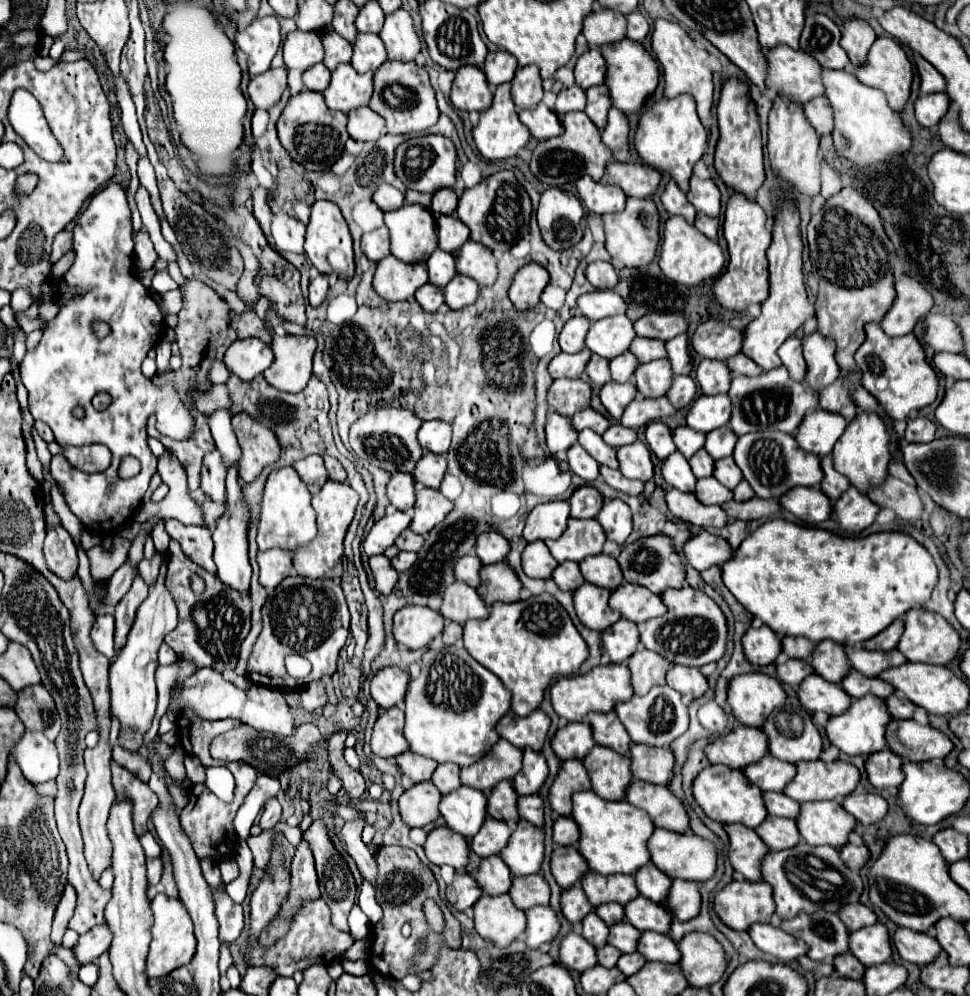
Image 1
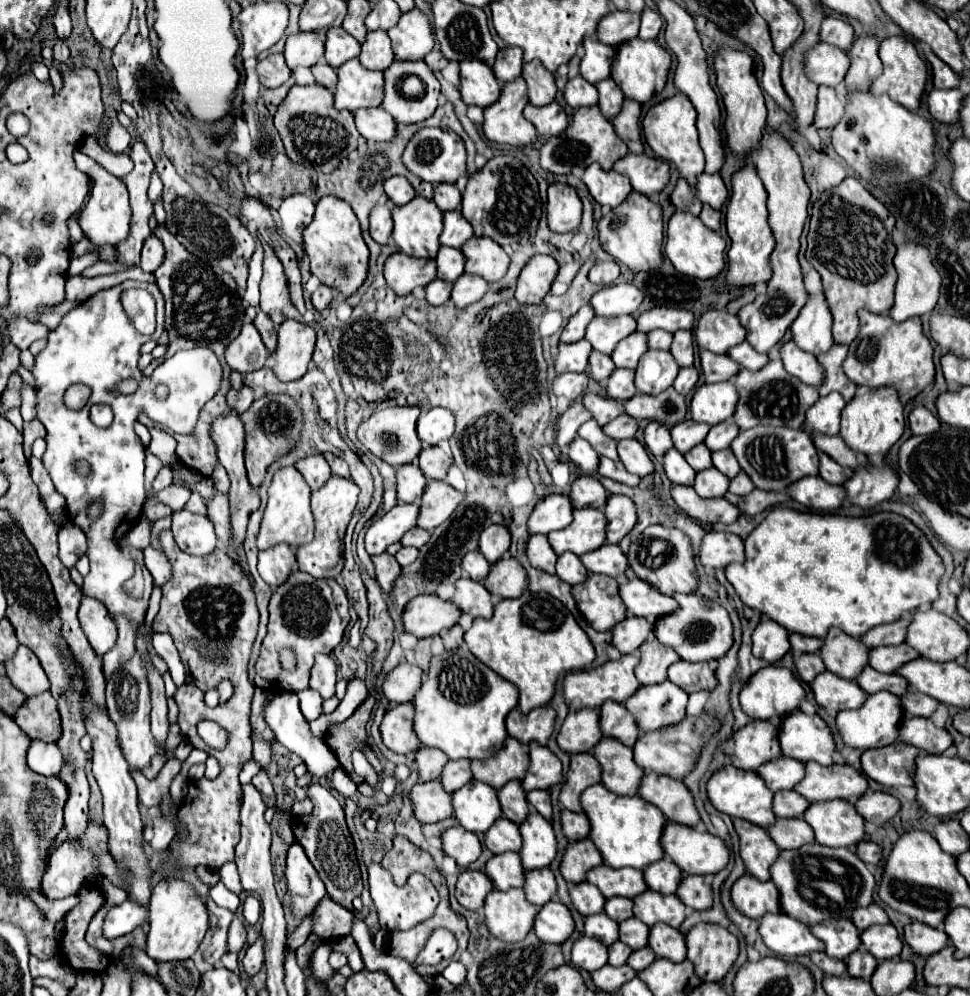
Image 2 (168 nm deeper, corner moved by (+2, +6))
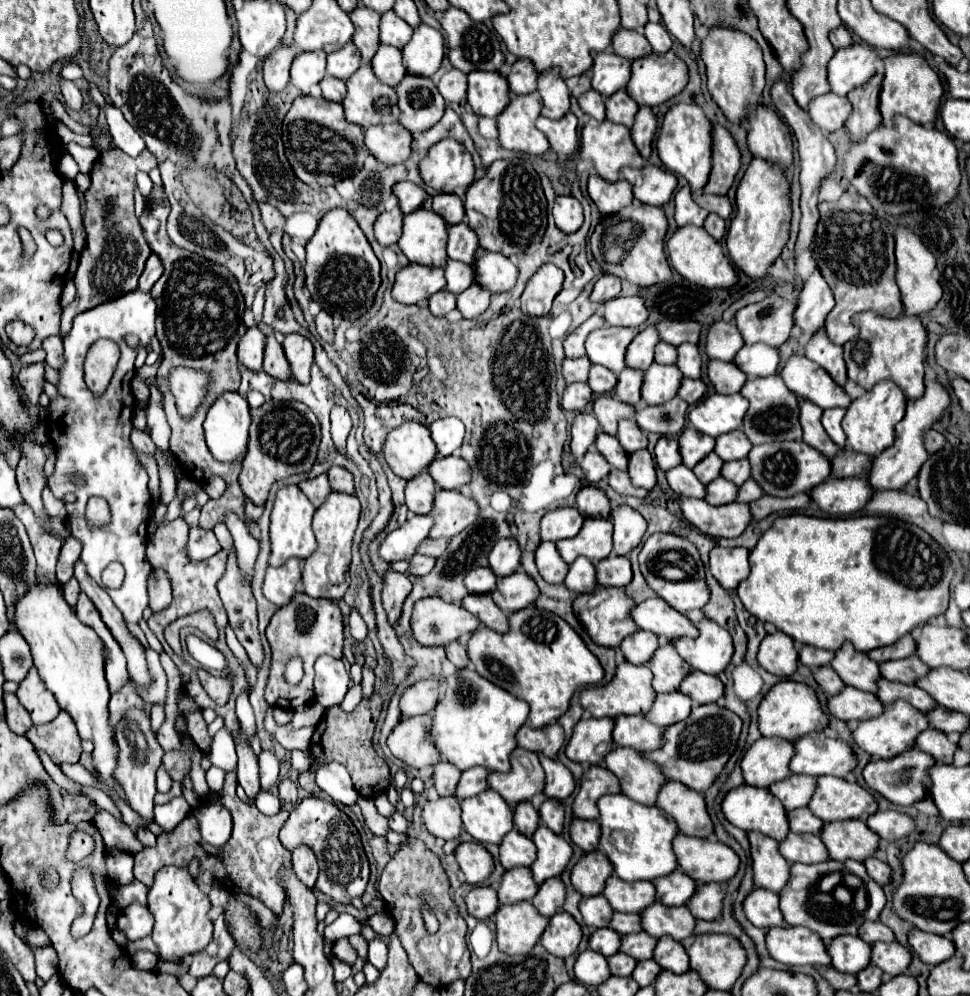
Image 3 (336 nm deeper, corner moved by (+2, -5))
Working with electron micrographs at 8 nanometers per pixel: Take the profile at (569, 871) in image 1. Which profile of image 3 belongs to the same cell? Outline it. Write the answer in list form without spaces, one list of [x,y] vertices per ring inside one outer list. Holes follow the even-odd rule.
[[[588,852],[572,868],[572,886],[582,896],[594,896],[604,890],[608,876],[612,874],[612,862],[600,852]]]

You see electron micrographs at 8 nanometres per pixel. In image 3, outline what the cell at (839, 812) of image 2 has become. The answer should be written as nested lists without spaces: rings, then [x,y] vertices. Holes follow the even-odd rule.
[[[842,820],[824,826],[822,842],[828,848],[830,858],[836,862],[864,862],[878,850],[880,836],[876,836],[876,832],[872,832],[864,820]]]

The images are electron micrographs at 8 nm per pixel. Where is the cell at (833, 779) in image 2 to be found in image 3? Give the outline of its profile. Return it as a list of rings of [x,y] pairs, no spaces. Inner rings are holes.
[[[820,776],[808,808],[824,822],[836,822],[860,816],[868,818],[878,810],[878,804],[876,798],[858,784],[842,778]]]

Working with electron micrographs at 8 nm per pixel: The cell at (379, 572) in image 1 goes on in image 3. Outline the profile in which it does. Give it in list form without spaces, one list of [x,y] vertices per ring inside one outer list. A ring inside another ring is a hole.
[[[392,570],[386,572],[384,580],[386,580],[386,586],[382,590],[382,602],[384,602],[384,610],[388,612],[390,624],[394,626],[402,616],[402,604],[412,590],[412,582],[408,580],[406,574],[392,572]]]

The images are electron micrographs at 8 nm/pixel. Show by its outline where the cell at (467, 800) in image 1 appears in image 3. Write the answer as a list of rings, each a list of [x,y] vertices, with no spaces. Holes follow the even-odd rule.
[[[484,790],[462,802],[464,830],[472,834],[476,842],[500,844],[500,840],[514,828],[512,812],[512,806],[494,790]]]

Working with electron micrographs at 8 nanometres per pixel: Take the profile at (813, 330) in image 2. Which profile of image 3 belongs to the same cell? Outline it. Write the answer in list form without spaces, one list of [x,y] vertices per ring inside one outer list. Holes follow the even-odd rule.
[[[816,268],[812,276],[804,282],[802,294],[800,294],[800,304],[794,312],[796,326],[806,334],[812,336],[818,328],[824,326],[824,320],[828,312],[834,306],[834,296],[826,280],[820,276],[820,270]]]

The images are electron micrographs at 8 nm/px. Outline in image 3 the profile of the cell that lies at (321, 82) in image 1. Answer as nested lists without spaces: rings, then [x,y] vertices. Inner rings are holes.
[[[326,76],[320,82],[320,88],[322,88],[322,96],[326,100],[332,100],[332,102],[342,102],[344,96],[346,96],[346,82],[344,80],[338,80],[338,78]]]

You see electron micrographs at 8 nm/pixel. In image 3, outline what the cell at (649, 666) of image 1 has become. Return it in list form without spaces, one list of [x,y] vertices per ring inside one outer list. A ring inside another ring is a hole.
[[[666,644],[660,646],[656,650],[656,654],[652,656],[648,668],[654,674],[652,686],[656,692],[674,692],[678,690],[680,682],[690,674],[690,666],[686,664],[686,660],[680,658],[680,654],[676,652],[674,644]]]

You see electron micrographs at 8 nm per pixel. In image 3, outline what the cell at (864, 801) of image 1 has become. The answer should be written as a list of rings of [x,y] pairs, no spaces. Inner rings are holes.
[[[886,810],[886,812],[876,812],[866,820],[868,828],[874,830],[882,840],[894,842],[900,838],[906,838],[914,830],[914,820],[908,814],[896,812],[896,810]]]

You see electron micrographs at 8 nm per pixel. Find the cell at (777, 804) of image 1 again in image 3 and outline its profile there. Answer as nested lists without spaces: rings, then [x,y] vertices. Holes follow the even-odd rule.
[[[796,808],[788,812],[788,822],[790,822],[790,832],[794,834],[820,834],[824,822],[816,816],[812,816],[812,812],[808,812],[808,808]]]

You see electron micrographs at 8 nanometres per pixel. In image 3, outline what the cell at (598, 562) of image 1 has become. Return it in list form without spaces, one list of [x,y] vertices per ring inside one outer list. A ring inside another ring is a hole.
[[[610,554],[608,558],[598,562],[596,570],[598,570],[598,584],[600,586],[618,586],[618,588],[624,588],[632,580],[630,560],[626,556]]]

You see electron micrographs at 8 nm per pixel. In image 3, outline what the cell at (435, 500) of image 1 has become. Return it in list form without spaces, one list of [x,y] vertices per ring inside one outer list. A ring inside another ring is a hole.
[[[438,490],[430,512],[436,522],[430,538],[452,538],[460,534],[478,518],[478,512],[478,504],[472,498],[462,496],[458,490]]]

